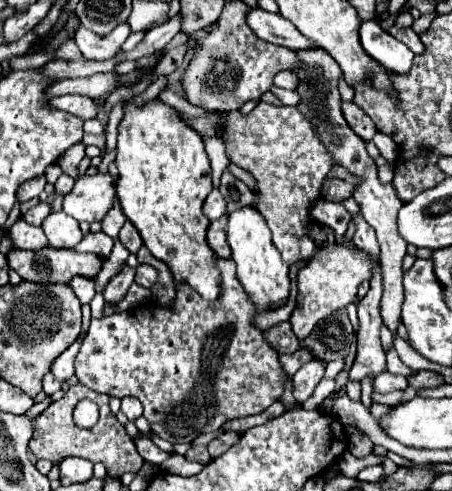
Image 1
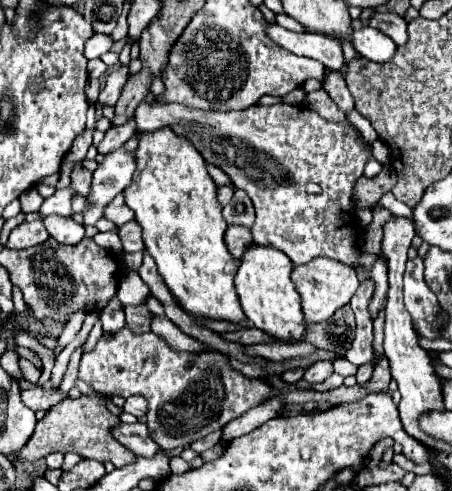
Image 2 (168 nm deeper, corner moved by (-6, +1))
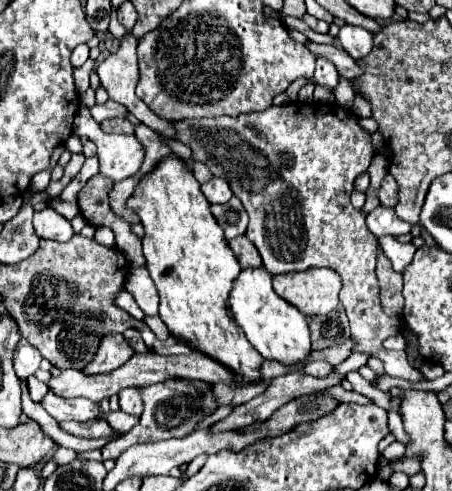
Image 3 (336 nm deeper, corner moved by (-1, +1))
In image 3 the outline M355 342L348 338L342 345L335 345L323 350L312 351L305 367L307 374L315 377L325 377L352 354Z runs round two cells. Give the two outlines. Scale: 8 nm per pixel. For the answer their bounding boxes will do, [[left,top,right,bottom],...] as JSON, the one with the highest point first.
[[308,338,355,367],[302,360,334,377]]

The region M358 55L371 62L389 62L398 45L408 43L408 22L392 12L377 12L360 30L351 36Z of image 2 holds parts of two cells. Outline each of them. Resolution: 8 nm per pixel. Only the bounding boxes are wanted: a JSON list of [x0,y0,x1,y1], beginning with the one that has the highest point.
[[369,12,408,46],[351,25,398,62]]

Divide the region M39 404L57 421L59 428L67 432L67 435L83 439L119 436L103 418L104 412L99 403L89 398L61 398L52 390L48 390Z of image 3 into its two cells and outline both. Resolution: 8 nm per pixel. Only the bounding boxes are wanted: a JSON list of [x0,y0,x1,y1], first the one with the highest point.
[[39,390,104,423],[58,418,119,439]]

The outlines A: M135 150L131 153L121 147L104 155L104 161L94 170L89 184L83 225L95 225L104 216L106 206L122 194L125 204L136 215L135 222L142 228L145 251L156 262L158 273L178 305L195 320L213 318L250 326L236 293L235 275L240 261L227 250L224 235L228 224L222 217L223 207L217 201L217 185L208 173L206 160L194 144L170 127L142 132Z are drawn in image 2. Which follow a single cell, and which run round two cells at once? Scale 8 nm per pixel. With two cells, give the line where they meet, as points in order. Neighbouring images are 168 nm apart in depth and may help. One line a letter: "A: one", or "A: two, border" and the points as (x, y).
A: two, border (133, 153), (135, 167), (132, 181), (122, 193)

